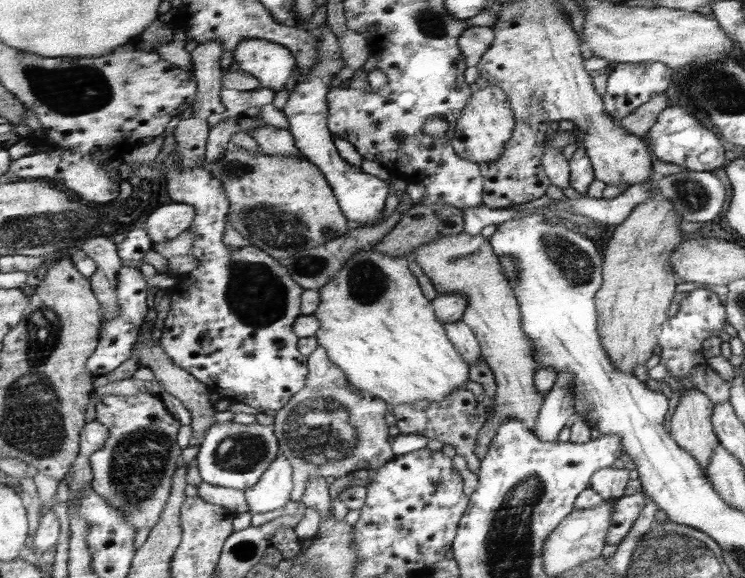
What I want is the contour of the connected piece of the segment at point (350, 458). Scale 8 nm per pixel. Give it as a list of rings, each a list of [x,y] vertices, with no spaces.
[[[318,345],[308,357],[309,375],[305,387],[286,403],[274,416],[273,428],[280,441],[280,454],[285,456],[293,468],[293,487],[290,500],[301,501],[309,480],[317,476],[342,478],[362,468],[375,470],[384,467],[395,456],[393,444],[388,442],[388,424],[384,422],[384,412],[388,410],[386,401],[371,394],[357,391],[341,368],[330,360],[328,350]]]

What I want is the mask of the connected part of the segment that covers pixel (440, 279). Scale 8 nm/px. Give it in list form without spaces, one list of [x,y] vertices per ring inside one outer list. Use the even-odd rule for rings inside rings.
[[[462,232],[444,236],[430,244],[417,248],[409,255],[422,268],[433,283],[438,294],[461,294],[468,300],[465,308],[465,322],[480,341],[482,357],[496,379],[495,406],[486,424],[481,428],[476,442],[476,455],[481,459],[489,451],[501,422],[507,416],[522,420],[525,427],[534,432],[537,416],[540,414],[545,396],[536,387],[537,360],[533,357],[533,344],[526,336],[521,323],[520,302],[508,276],[501,268],[500,260],[492,242],[482,235],[472,236]]]

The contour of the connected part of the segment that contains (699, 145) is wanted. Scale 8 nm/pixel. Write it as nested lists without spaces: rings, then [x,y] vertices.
[[[680,104],[667,107],[660,112],[656,124],[650,128],[646,136],[650,139],[654,154],[663,163],[675,164],[697,172],[722,172],[722,166],[728,159],[724,156],[725,145],[720,142],[720,138],[710,128],[706,128],[704,123],[700,124],[700,120],[696,120],[690,108]]]

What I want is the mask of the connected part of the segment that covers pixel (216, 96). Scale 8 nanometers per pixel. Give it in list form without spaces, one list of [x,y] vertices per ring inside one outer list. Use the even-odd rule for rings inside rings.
[[[217,40],[199,44],[191,51],[193,75],[197,79],[197,97],[193,103],[192,118],[206,120],[210,129],[226,119],[226,107],[221,101],[221,56],[224,49]]]

